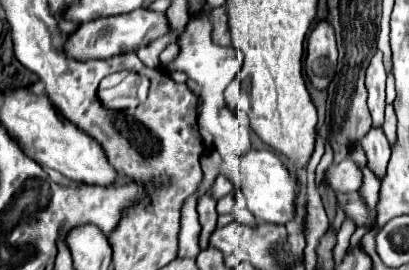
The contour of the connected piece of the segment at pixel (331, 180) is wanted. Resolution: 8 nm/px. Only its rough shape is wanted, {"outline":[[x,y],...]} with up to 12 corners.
{"outline":[[352,158],[332,164],[324,176],[334,192],[356,192],[362,170]]}

